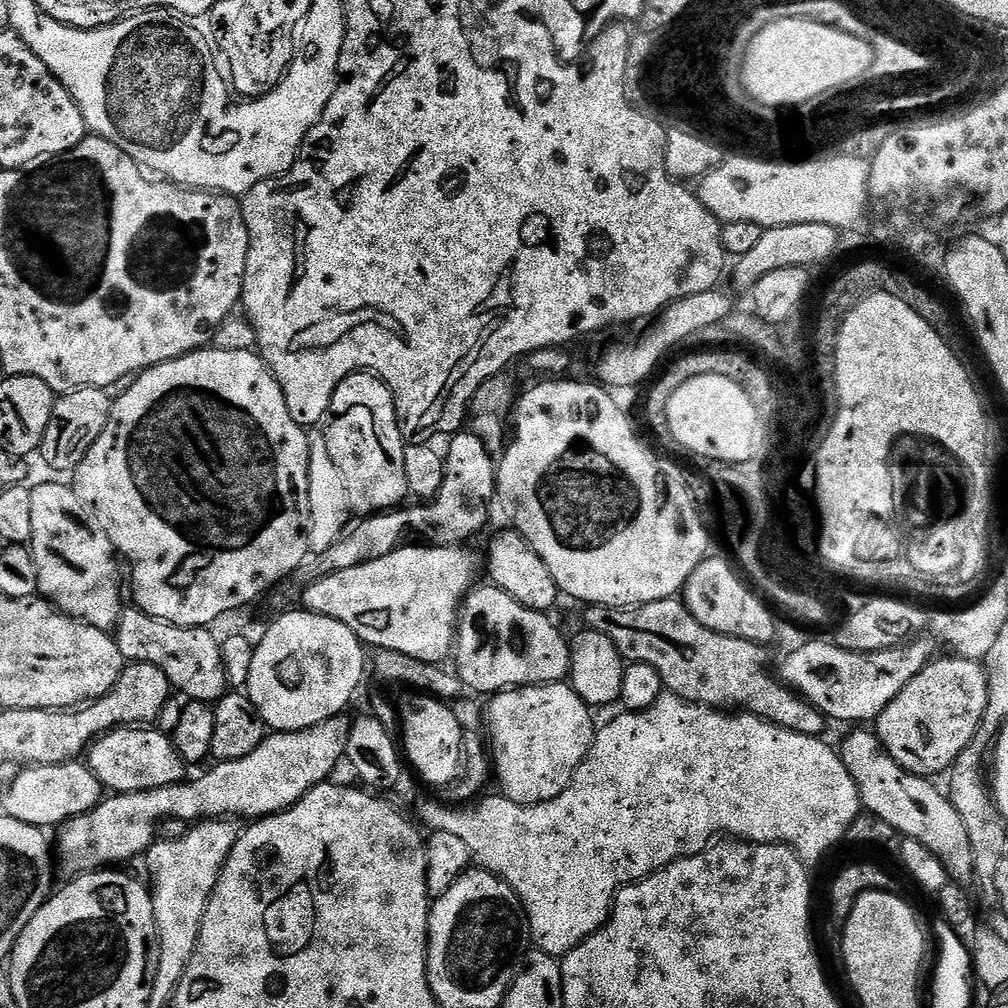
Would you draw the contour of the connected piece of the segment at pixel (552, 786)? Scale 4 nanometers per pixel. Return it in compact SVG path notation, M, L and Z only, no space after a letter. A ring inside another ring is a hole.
M568 682L512 686L495 693L489 700L492 701L486 704L486 736L490 741L494 780L500 783L499 791L515 804L525 806L558 798L558 794L570 786L570 778L574 778L596 737L596 728L592 724L593 709Z

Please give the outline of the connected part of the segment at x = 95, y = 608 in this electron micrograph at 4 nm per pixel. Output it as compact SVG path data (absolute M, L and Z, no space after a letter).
M67 483L40 484L32 488L32 557L38 566L39 595L59 608L66 616L83 620L85 624L105 630L115 629L120 620L120 568L116 565L118 553L110 538L93 526L83 515L76 491Z

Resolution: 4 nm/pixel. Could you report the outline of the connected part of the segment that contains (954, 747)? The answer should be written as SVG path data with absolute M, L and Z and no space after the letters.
M952 657L955 658L935 659L923 668L899 692L874 724L877 736L891 757L906 771L916 776L931 778L946 769L951 769L962 750L973 740L985 714L989 690L983 665L970 658Z

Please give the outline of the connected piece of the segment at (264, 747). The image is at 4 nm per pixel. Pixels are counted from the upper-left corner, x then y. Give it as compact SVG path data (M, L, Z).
M341 714L330 718L326 722L318 722L318 726L310 726L306 730L298 730L297 732L272 732L265 735L263 742L258 746L258 750L253 750L250 754L246 754L246 758L238 758L237 760L222 760L213 763L212 769L209 770L205 776L200 776L197 780L191 778L185 779L178 784L171 784L170 786L162 786L154 790L146 790L145 792L121 792L119 794L112 794L107 797L100 805L92 812L87 812L81 816L73 816L71 820L67 820L59 829L60 837L55 837L54 840L54 856L58 861L58 868L65 872L65 877L75 878L83 876L86 872L95 872L97 870L107 869L109 866L120 866L123 860L132 860L136 855L147 853L148 849L152 847L154 841L158 836L158 825L171 818L174 820L186 820L189 822L196 822L202 820L215 820L217 818L237 818L236 816L252 816L248 818L263 818L272 816L276 812L284 812L292 804L296 804L302 797L307 794L312 788L318 787L319 784L325 783L329 779L328 776L336 767L339 766L340 760L345 759L348 750L348 735L352 732L352 720L347 715Z

